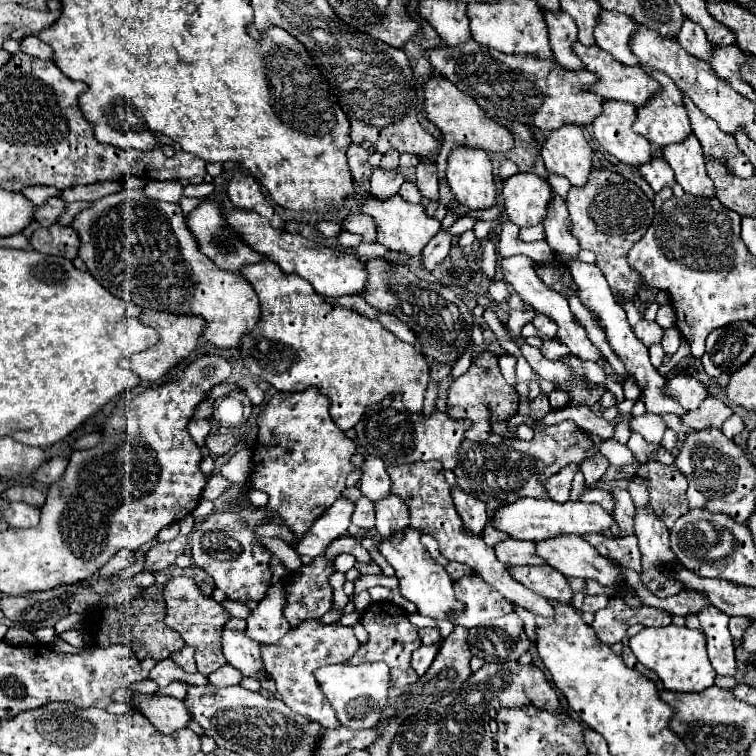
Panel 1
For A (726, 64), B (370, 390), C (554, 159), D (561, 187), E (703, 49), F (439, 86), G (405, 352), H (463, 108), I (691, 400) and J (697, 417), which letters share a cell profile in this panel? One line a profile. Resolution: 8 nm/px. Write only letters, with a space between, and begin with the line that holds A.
A
B G
C
D
E
F H
I
J

